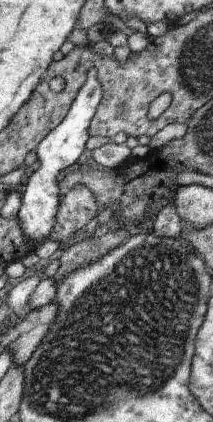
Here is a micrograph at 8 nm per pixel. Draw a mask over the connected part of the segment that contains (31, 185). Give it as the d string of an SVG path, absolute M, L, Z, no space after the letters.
M89 75L85 83L78 89L65 117L49 131L34 149L39 167L31 173L24 184L25 189L20 194L20 206L16 216L19 218L23 233L36 246L47 239L55 221L59 197L59 187L55 177L64 169L67 169L69 165L73 165L79 159L79 155L83 153L83 145L85 145L89 136L88 125L97 109L101 96L102 91L99 82L92 75Z

